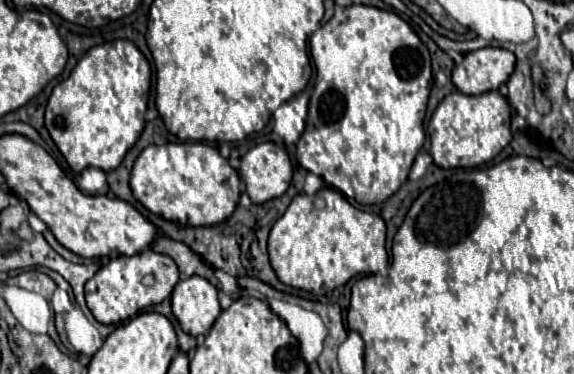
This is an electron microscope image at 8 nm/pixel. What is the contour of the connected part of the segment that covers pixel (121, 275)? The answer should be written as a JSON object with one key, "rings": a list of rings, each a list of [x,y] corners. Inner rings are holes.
{"rings":[[[150,249],[140,253],[140,255],[134,255],[134,257],[122,255],[118,259],[112,259],[108,265],[100,267],[98,273],[88,281],[86,303],[88,303],[92,315],[96,317],[98,323],[104,323],[104,325],[122,323],[122,321],[132,319],[134,315],[138,315],[146,307],[162,303],[166,297],[170,297],[178,279],[180,279],[178,267],[168,255],[160,255],[160,253],[150,251]],[[148,273],[154,275],[152,287],[142,285],[142,277]]]}

